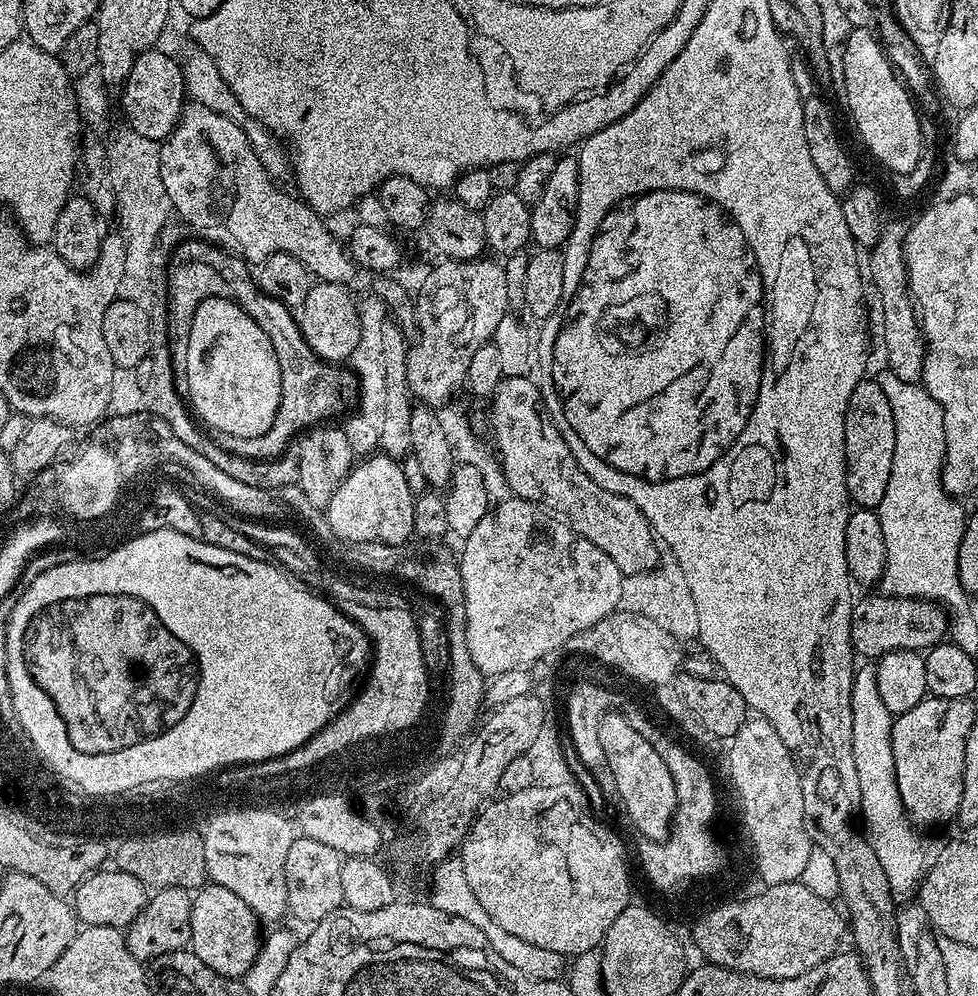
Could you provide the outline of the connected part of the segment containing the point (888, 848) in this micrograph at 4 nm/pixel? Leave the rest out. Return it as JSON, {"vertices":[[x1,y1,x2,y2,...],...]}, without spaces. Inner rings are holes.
{"vertices":[[860,667,853,673,851,690,851,745,854,753,854,770,858,770,858,790,860,791,860,816,862,828,868,837,868,843,874,850,878,862,882,862,882,870,886,870,886,882,890,882,893,893,911,893,921,883,926,872,924,848,920,845,920,836,907,812,902,806,902,798,898,794,898,778,894,774,894,750,892,749,892,722,894,713,886,710,879,695,875,667]]}

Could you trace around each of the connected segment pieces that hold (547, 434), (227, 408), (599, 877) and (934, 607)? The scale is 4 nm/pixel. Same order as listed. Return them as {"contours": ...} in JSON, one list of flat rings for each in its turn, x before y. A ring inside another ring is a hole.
{"contours":[[[504,376,499,388,492,393,492,413,488,416,488,424,492,427,492,440,496,443,496,452,500,455,500,468,504,471,504,480,513,497,529,500,531,504,539,504,541,508,555,514,574,529,582,538,594,542,598,550,602,550,618,566,625,577,643,576,645,572,651,572,657,567,660,560,661,549,658,547,657,537,652,531,651,523,642,514,630,498,614,494,598,482,590,478,578,466,570,446,562,438,558,426,553,422,542,403,542,392,536,388,535,379,527,376]],[[227,295,211,296,197,306,190,326,187,349,187,373,189,374,190,408,199,419,209,424,209,429,222,434,234,434,234,438,258,438,275,425,278,406,282,398,280,363,274,354,274,346,264,333,264,325,248,312,243,312]],[[558,780,555,784,538,782,527,787,526,790,510,792,487,803,473,821,471,831,464,837,458,859,463,863,466,882,469,883,470,890,474,891,474,896,477,898,479,905,486,910,486,914,490,918,498,923,498,926,501,926,502,930,509,931,514,937,521,938,527,944,541,946,542,949,553,950,554,953,571,958,580,953,585,953,586,950,599,947,603,943,605,934,611,924,632,902,633,896,626,866,626,850,621,838,594,818,585,792,576,783,563,780]],[[875,595,862,600,857,599,853,603,850,638,855,655,877,660,894,649,924,652,941,643,947,635,950,618,947,611,936,601]]]}

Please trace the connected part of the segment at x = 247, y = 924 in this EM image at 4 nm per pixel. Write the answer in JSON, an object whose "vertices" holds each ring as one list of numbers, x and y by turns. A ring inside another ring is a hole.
{"vertices":[[206,885,192,897,190,910,190,951,210,970,223,976,243,978,250,970,262,943,261,921,252,913,250,906,222,885]]}

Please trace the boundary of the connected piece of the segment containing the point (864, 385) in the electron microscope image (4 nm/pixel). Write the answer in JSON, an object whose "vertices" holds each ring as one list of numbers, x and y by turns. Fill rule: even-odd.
{"vertices":[[865,378,850,394,848,413,844,419,844,469,849,501,857,509,880,507,880,496,886,494,888,466,894,462,894,414,888,408,886,394,880,392,875,379]]}

